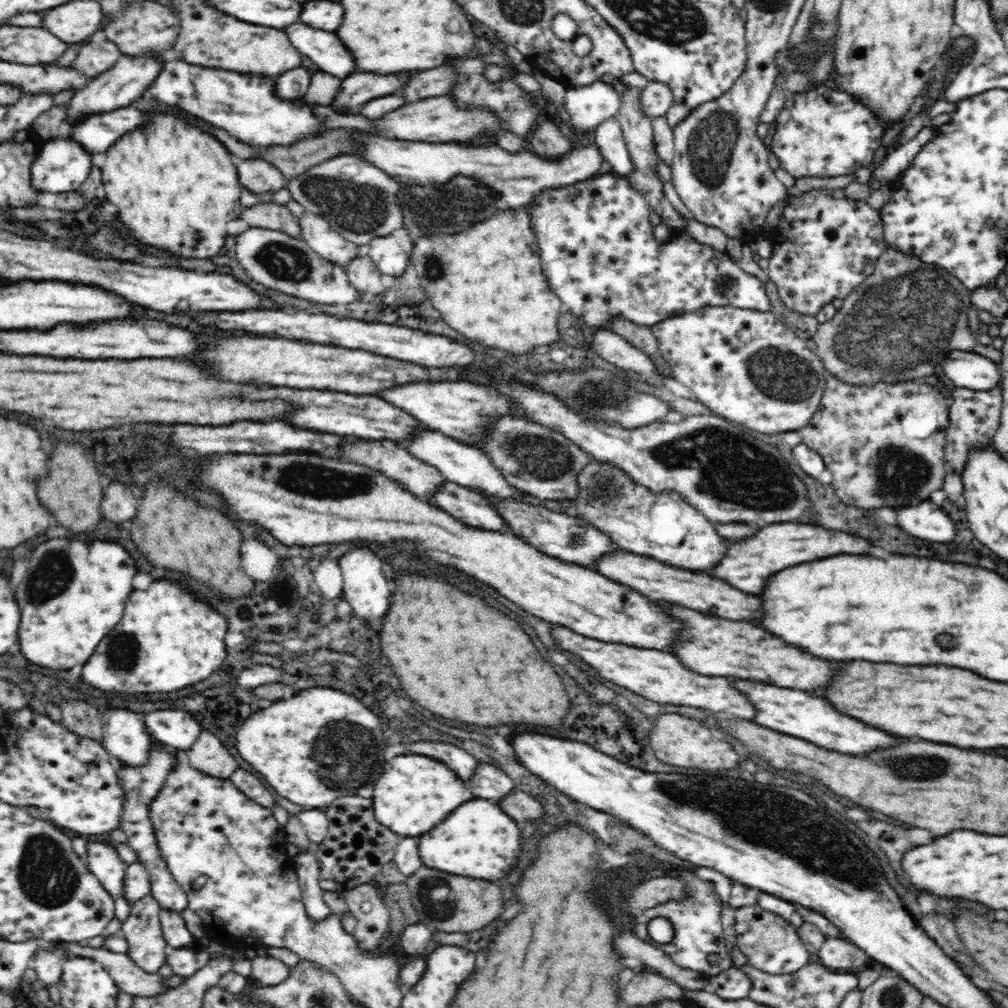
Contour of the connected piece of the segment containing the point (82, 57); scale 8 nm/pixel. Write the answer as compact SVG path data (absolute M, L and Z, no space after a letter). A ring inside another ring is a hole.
M108 39L100 44L88 43L79 48L73 67L92 78L112 68L120 56L121 52L116 44Z

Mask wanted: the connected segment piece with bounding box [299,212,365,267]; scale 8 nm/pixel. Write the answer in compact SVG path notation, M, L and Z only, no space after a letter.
M304 212L299 218L302 240L326 260L345 267L352 258L365 252L365 248L347 241L332 225L321 216Z

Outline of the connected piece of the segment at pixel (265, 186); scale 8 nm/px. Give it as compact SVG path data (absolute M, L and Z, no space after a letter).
M232 155L232 162L236 166L240 184L254 194L278 192L285 187L285 178L281 170L264 160L257 158L241 160Z

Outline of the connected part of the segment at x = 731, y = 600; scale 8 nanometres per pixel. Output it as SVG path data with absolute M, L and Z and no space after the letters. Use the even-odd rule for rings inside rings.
M616 550L616 552L606 554L596 560L596 572L608 576L610 580L616 580L618 584L638 590L640 594L648 596L650 600L666 600L672 604L680 604L680 606L698 610L702 614L716 614L720 618L728 618L728 620L744 618L750 622L760 612L760 600L756 596L740 592L718 578L708 578L706 574L696 574L696 572L692 574L690 570L672 568L672 566L660 564L648 556L632 556L630 552Z

